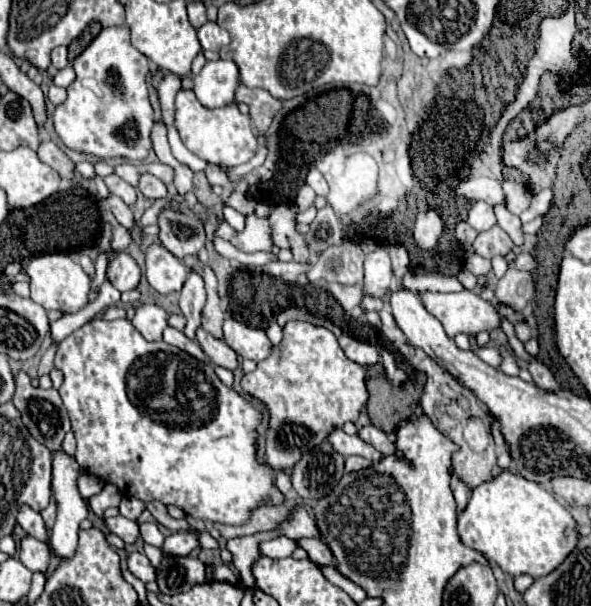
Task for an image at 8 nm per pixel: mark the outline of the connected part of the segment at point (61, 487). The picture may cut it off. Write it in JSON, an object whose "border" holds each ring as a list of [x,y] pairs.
{"border":[[[63,451],[53,455],[53,499],[57,501],[57,521],[51,545],[59,557],[71,557],[77,547],[79,523],[87,517],[87,501],[77,491],[81,467]]]}

